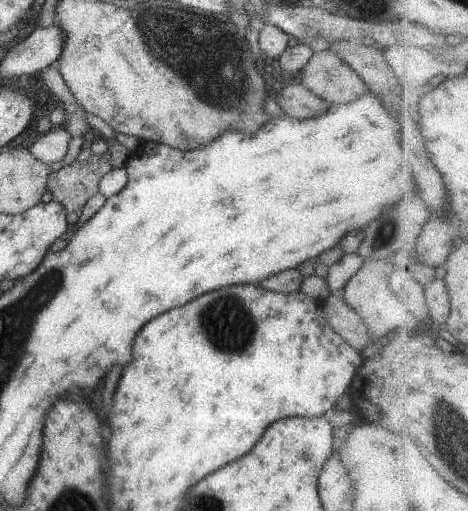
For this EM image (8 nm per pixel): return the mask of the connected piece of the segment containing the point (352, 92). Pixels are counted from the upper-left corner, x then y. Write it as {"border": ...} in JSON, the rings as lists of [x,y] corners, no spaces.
{"border":[[[330,50],[313,53],[301,74],[310,92],[334,104],[354,102],[368,90],[352,67]]]}

